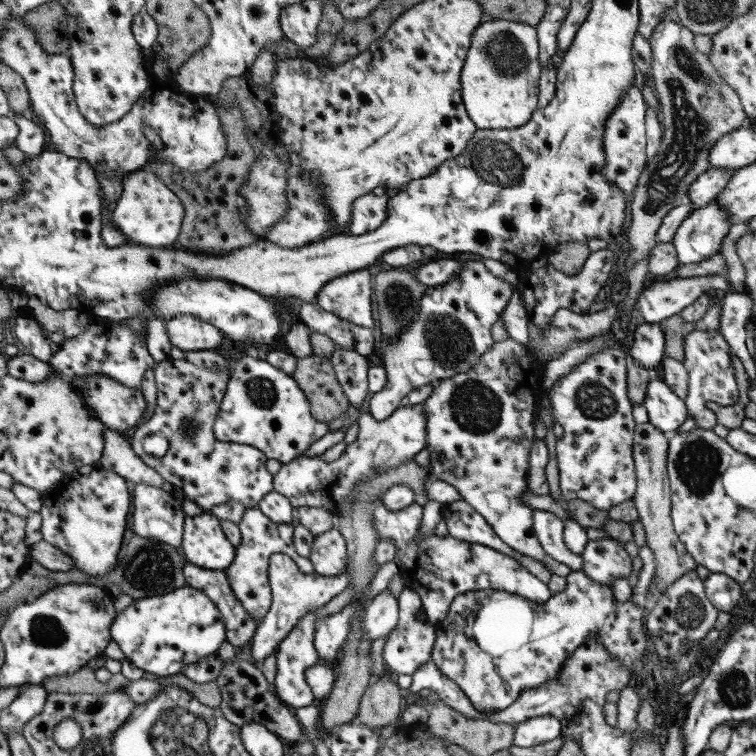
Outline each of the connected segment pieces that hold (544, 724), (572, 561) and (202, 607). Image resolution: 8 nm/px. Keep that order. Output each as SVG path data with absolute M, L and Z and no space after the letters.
M554 716L534 717L515 725L513 744L522 748L550 742L562 734L561 721Z
M549 511L533 512L534 533L544 552L553 560L581 571L582 556L572 553L563 540L564 521Z
M190 586L178 588L163 596L134 600L132 605L115 616L110 623L110 632L112 640L118 643L126 659L144 673L150 673L159 678L181 674L186 665L198 663L211 652L218 653L218 648L227 637L226 625L214 602L201 589Z

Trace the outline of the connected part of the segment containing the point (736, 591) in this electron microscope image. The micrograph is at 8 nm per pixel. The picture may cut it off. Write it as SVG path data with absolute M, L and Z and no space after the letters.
M710 573L703 583L707 600L718 611L732 611L742 596L741 584L726 574Z

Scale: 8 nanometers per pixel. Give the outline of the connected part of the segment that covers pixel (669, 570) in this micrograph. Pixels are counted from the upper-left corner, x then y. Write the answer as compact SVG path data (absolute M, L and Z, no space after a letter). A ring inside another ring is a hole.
M637 424L634 431L633 459L637 487L632 498L639 513L638 525L646 532L646 546L650 547L656 563L655 574L646 594L646 608L652 610L662 594L670 588L670 583L695 571L699 566L694 558L686 552L686 547L679 542L673 528L671 518L671 484L667 473L667 454L669 451L669 435L663 433L653 424Z

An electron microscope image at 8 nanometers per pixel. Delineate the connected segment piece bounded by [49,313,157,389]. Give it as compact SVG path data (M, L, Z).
M89 313L88 327L85 331L74 338L66 339L58 351L50 355L49 363L60 375L70 378L103 372L123 385L140 389L144 374L148 372L148 368L154 368L157 362L148 352L143 338L131 328L126 320L114 321Z

